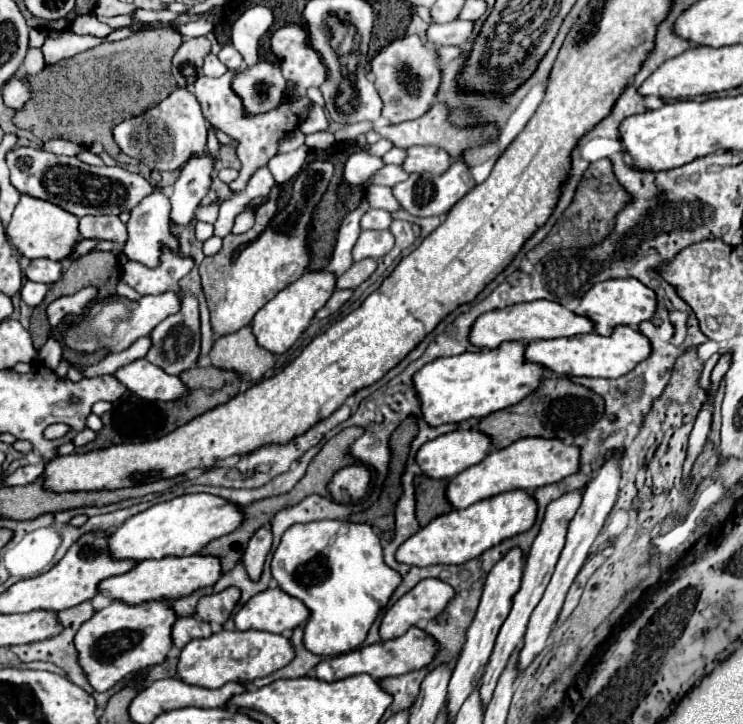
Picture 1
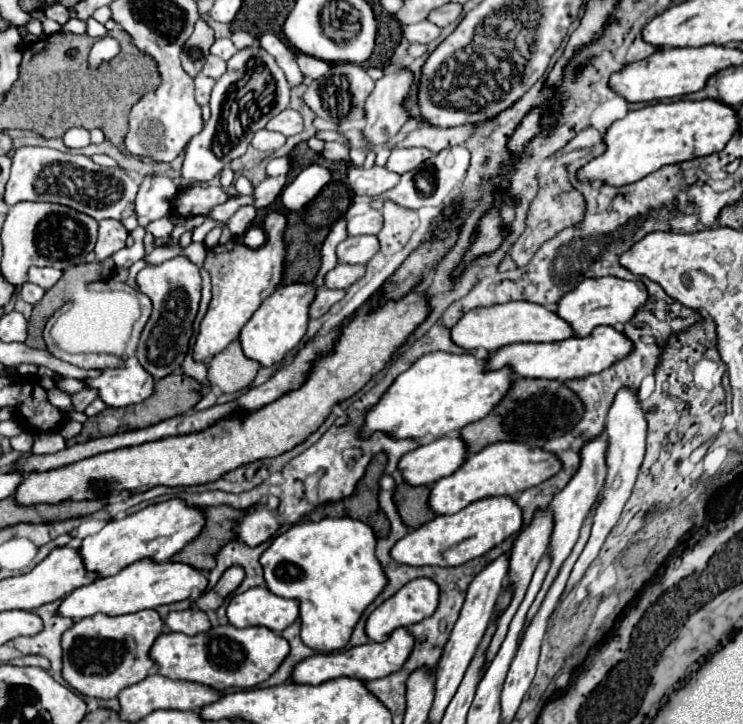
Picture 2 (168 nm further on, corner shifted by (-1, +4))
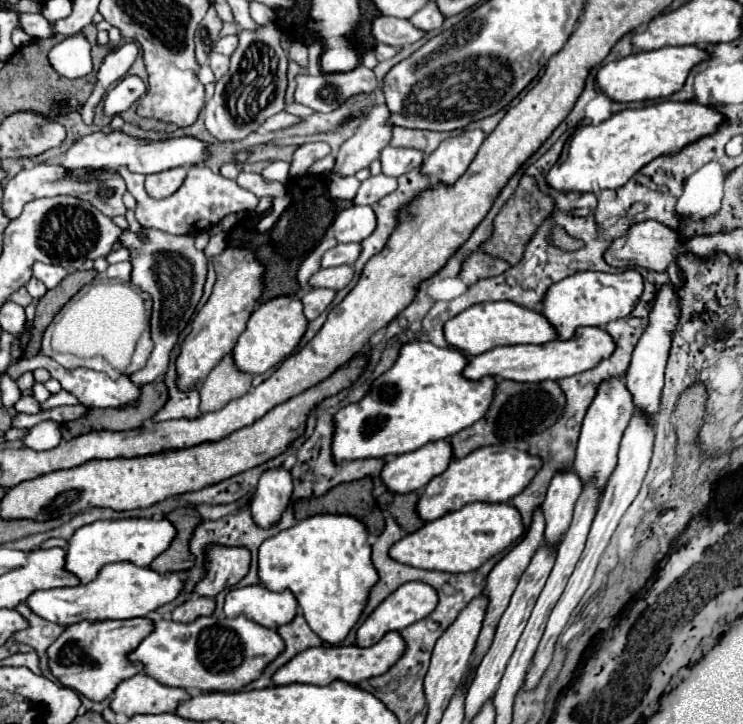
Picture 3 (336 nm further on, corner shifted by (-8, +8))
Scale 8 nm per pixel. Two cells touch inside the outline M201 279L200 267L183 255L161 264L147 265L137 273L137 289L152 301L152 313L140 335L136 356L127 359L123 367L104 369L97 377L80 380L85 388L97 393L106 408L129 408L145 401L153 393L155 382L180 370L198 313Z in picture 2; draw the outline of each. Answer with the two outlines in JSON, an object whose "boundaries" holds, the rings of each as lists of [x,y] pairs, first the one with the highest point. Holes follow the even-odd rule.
{"boundaries":[[[[183,255],[161,264],[147,265],[135,277],[137,289],[152,301],[152,313],[140,335],[136,359],[155,382],[181,368],[192,337],[193,321],[198,313],[201,279],[200,267]]],[[[133,356],[123,367],[104,369],[97,377],[81,379],[85,388],[97,393],[106,408],[129,408],[153,393],[155,381]]]]}

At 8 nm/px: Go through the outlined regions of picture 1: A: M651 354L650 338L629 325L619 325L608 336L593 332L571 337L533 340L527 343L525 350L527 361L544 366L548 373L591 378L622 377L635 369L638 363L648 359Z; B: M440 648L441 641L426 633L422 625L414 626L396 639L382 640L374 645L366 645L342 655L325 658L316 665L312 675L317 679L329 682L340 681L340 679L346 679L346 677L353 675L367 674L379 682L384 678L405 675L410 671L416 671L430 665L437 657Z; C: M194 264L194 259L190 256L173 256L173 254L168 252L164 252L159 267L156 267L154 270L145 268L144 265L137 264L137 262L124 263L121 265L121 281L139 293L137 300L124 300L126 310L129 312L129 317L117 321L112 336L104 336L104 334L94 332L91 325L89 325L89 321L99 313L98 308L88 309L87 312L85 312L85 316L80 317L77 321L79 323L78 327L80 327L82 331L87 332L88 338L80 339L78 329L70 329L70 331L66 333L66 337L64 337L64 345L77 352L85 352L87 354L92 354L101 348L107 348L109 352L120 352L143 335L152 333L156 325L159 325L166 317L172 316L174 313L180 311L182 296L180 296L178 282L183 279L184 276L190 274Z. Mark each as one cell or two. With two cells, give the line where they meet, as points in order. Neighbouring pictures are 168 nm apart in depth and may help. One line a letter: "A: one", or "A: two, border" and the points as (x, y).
A: one
B: one
C: two, border (177, 289), (159, 294), (143, 294), (139, 296)

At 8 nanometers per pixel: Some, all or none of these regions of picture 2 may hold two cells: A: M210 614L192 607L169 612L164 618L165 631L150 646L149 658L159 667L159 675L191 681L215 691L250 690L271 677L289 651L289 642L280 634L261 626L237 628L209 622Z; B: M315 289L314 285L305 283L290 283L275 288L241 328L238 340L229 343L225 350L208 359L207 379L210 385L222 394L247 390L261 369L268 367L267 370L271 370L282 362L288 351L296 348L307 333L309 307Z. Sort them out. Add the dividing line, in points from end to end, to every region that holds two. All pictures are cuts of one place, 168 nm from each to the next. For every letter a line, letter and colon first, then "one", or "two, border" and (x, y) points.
A: two, border (213, 625), (203, 632), (191, 635), (179, 631), (165, 631)
B: two, border (238, 340), (242, 352), (254, 360), (261, 368)

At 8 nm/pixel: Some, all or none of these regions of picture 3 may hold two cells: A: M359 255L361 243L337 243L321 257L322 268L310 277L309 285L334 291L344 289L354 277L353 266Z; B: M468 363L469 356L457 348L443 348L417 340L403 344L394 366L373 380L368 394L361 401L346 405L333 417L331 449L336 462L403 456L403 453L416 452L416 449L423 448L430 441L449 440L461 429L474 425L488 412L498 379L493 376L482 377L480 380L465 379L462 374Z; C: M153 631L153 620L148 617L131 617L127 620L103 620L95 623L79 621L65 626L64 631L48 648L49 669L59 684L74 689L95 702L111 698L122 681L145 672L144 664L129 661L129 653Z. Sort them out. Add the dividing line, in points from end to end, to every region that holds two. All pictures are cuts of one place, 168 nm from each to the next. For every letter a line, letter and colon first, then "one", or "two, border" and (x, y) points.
A: two, border (352, 266), (350, 264), (339, 264), (322, 268)
B: one
C: one

